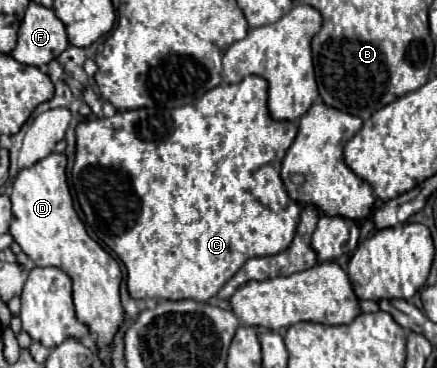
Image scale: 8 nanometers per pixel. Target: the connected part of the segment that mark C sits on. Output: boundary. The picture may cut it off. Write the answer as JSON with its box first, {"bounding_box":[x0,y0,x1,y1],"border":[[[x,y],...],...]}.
{"bounding_box":[72,76,300,302],"border":[[[246,76],[238,84],[226,84],[216,86],[208,90],[202,98],[198,98],[192,104],[172,108],[172,110],[126,110],[116,112],[112,118],[96,118],[86,120],[76,126],[76,162],[72,168],[72,184],[76,198],[80,202],[80,208],[86,216],[86,224],[92,228],[92,232],[124,262],[126,266],[126,284],[132,298],[156,298],[156,300],[184,300],[192,298],[196,302],[208,302],[218,294],[218,290],[244,266],[246,260],[254,256],[272,256],[284,252],[296,232],[298,220],[300,220],[300,204],[292,202],[284,190],[282,178],[280,178],[280,162],[284,154],[288,152],[288,146],[292,144],[292,138],[296,138],[296,124],[294,122],[276,122],[270,118],[266,108],[266,80],[260,76]]]}

